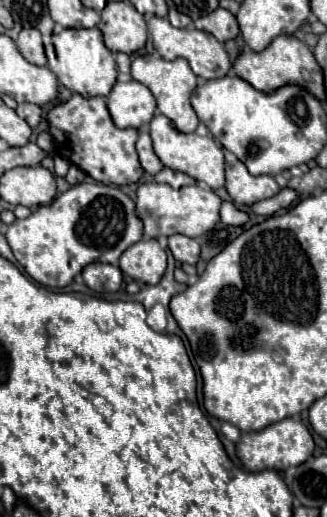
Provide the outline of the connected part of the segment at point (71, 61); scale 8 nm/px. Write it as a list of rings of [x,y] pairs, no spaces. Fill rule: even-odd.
[[[97,27],[93,29],[63,29],[53,35],[53,45],[57,53],[57,65],[53,71],[57,73],[59,81],[71,89],[73,93],[79,93],[83,97],[105,97],[109,95],[111,87],[117,81],[117,65],[115,55],[105,47],[103,35]]]

